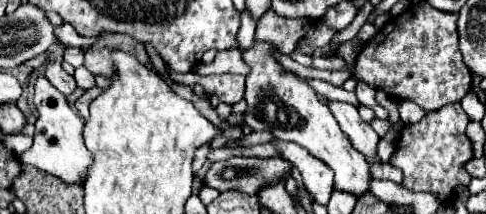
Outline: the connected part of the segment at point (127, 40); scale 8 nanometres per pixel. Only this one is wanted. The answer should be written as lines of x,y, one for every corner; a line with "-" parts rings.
101,33
99,41
93,45
93,49
85,53
85,67
93,75
103,75
107,79
115,77
113,57
111,57
113,49
121,49
121,51
133,55
135,59
139,59
141,65
145,65
145,67
153,69
153,73
157,73
153,63
149,61
149,55
147,55
145,47
143,47
143,43
135,41
129,35
119,35
119,33

